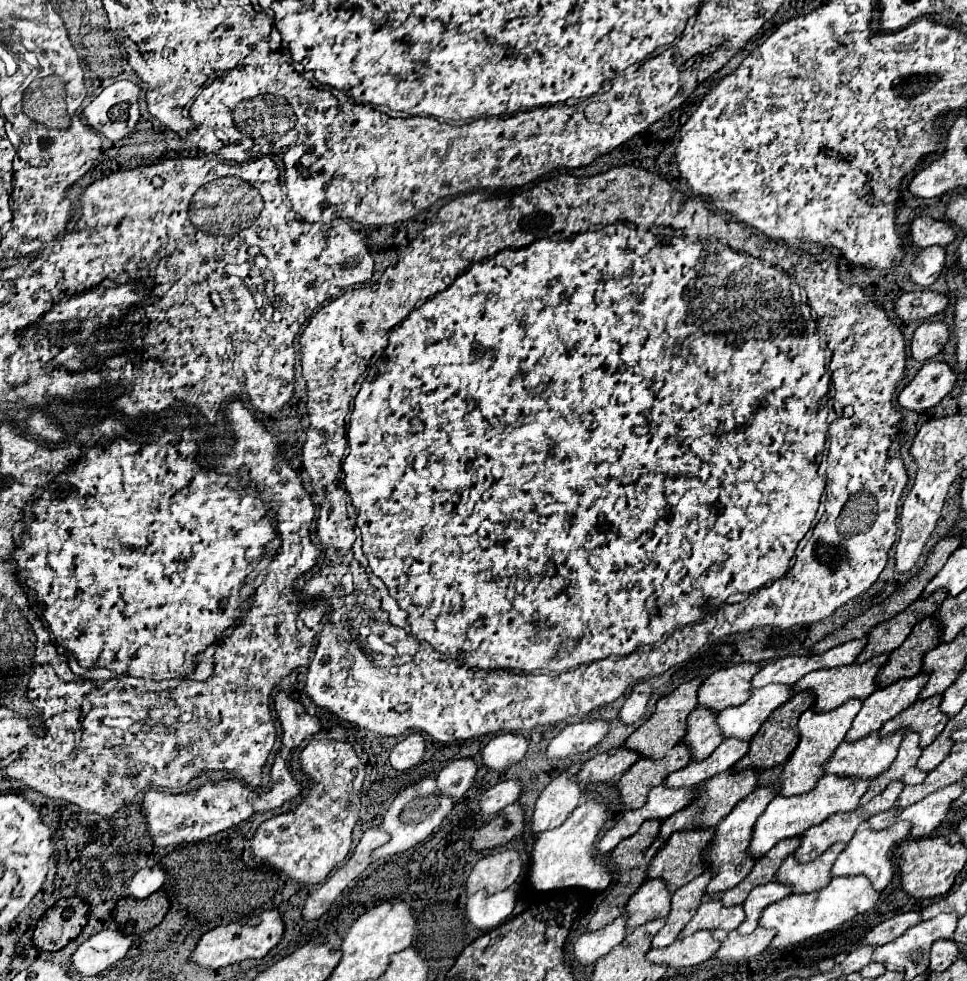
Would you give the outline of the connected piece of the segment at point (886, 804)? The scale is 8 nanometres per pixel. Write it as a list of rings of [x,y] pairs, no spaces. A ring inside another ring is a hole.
[[[895,780],[887,786],[885,792],[877,794],[869,804],[859,806],[853,812],[837,812],[837,814],[825,818],[821,824],[809,828],[809,832],[805,832],[801,836],[801,848],[797,848],[797,852],[793,856],[797,856],[797,860],[801,860],[801,862],[809,862],[809,860],[815,860],[817,856],[821,856],[825,852],[825,848],[833,846],[835,842],[849,842],[861,822],[895,806],[903,786],[905,784],[901,780]]]

